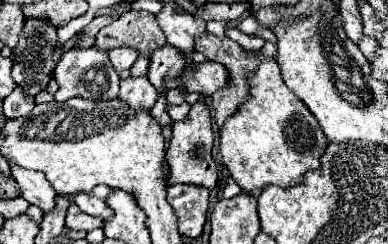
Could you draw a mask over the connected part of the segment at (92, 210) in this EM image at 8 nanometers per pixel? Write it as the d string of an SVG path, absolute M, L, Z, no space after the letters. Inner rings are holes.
M95 186L89 194L75 194L73 196L73 202L89 216L99 216L103 220L111 218L113 212L107 208L105 204L105 198L111 194L113 190L107 188L107 186Z

